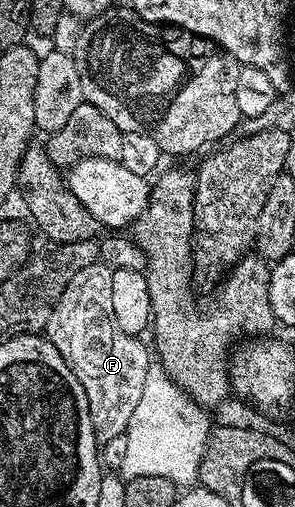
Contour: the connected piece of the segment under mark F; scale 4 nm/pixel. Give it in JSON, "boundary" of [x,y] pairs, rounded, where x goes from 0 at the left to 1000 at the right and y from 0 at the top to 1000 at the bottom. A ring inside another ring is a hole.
{"boundary":[[[325,521],[278,529],[247,544],[247,552],[220,562],[220,572],[190,596],[166,623],[153,649],[159,673],[176,675],[207,694],[220,718],[275,750],[275,765],[288,765],[288,781],[302,789],[302,821],[322,838],[322,864],[339,876],[383,868],[383,860],[431,854],[431,838],[451,822],[464,797],[478,791],[478,773],[492,759],[498,728],[519,720],[515,700],[471,677],[468,665],[410,659],[390,645],[383,623],[383,544],[373,525]]]}

